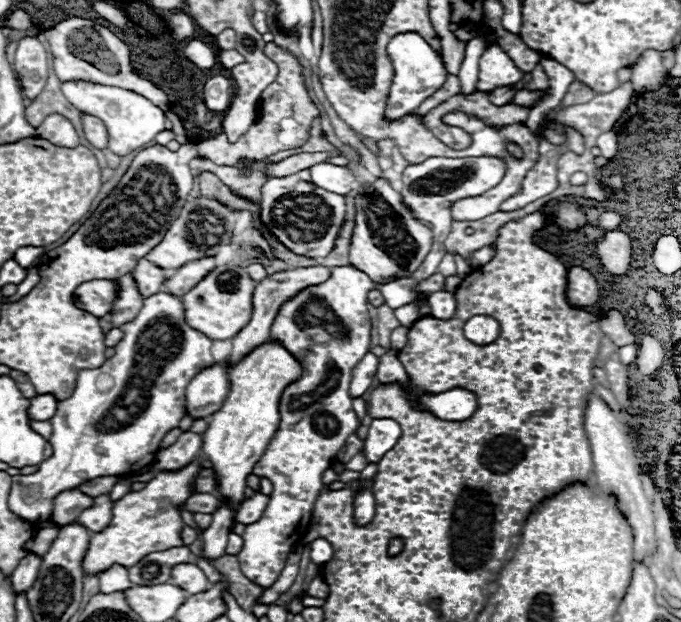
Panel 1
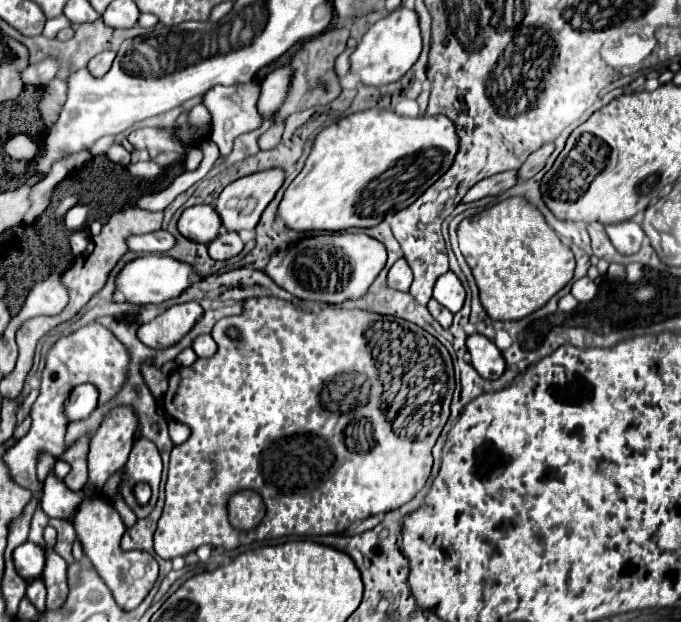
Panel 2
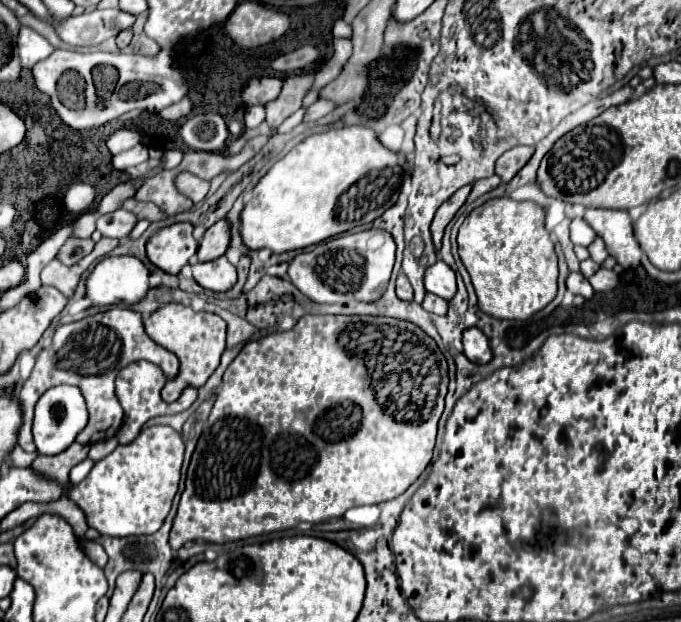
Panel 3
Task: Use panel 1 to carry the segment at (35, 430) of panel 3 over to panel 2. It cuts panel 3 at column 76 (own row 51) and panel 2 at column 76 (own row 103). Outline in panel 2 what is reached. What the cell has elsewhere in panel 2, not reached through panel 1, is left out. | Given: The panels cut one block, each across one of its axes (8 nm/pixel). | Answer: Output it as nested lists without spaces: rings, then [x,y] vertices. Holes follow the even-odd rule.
[[[80,384],[72,390],[68,400],[64,402],[64,414],[68,422],[86,420],[98,404],[98,390],[92,384]]]

